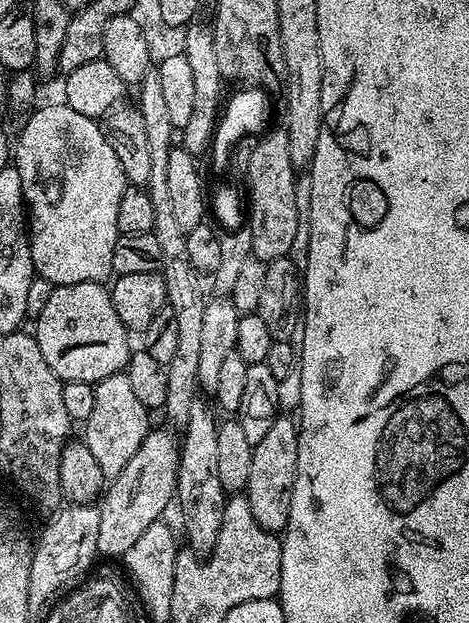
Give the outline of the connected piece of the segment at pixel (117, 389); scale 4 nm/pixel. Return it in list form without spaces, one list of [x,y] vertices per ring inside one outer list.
[[[127,373],[111,375],[98,384],[95,384],[94,410],[90,417],[82,425],[82,442],[94,453],[98,465],[106,477],[114,477],[126,469],[126,461],[138,453],[142,441],[148,436],[150,424],[148,424],[149,408],[138,401],[138,396],[132,392],[130,377]]]

